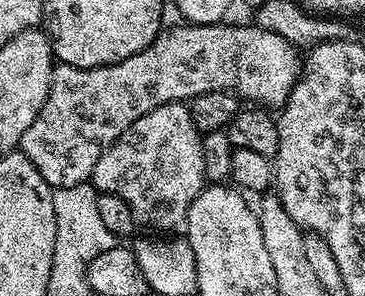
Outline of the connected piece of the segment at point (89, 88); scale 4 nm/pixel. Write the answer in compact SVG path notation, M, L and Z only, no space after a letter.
M257 24L179 25L169 30L168 27L161 29L160 35L142 52L109 66L74 68L65 62L53 65L46 104L42 104L42 112L38 112L34 124L26 128L18 147L19 153L25 154L30 164L38 168L48 186L61 190L89 181L98 156L102 156L102 152L110 148L110 144L114 144L114 140L118 140L118 136L122 136L122 132L126 132L134 120L146 116L146 112L154 112L154 108L162 104L187 103L202 92L230 92L248 104L259 104L264 108L283 107L300 76L302 58L296 55L296 46L287 42L278 32L264 30Z

